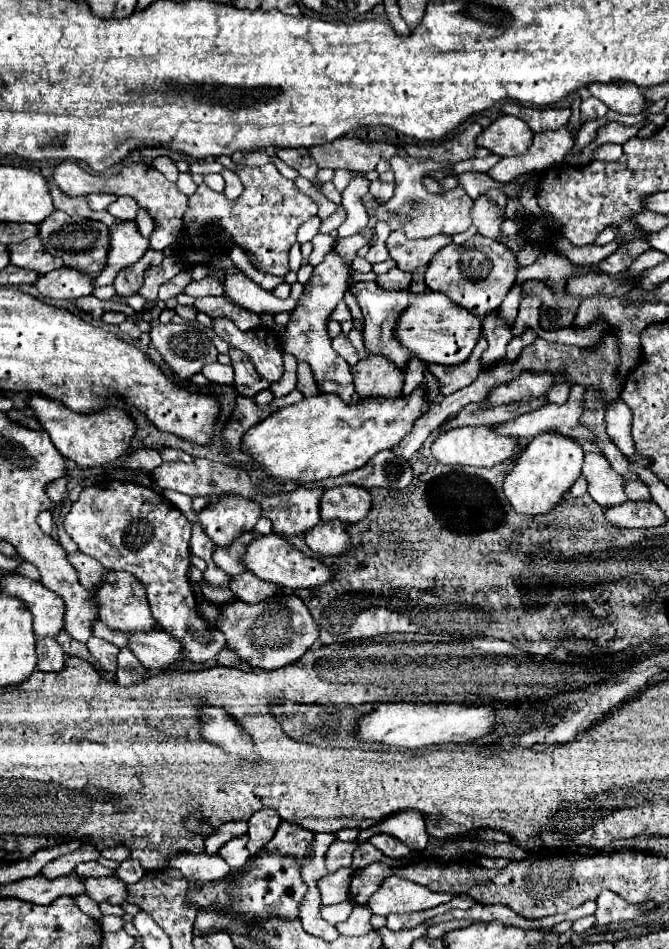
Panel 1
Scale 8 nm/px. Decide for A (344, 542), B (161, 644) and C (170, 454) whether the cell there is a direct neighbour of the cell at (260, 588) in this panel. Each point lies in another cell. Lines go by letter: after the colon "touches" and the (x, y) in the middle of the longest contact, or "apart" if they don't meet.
A: apart
B: apart
C: apart

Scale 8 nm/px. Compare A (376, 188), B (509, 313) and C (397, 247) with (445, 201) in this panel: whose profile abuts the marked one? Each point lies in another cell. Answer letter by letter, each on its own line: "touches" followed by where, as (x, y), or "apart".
A: touches (392, 195)
B: apart
C: touches (420, 238)

